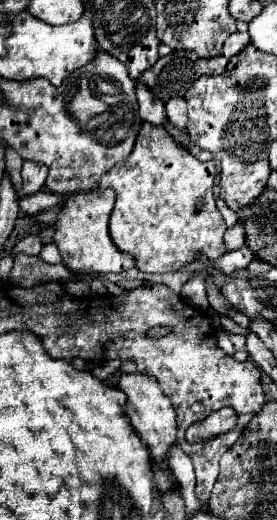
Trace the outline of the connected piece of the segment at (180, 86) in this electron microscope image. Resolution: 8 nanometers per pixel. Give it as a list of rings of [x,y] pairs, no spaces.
[[[173,51],[161,57],[151,69],[147,69],[137,81],[149,87],[157,99],[167,101],[173,97],[185,97],[185,91],[201,75],[221,75],[225,71],[225,59],[217,57],[217,71],[211,71],[207,61],[193,51]]]

